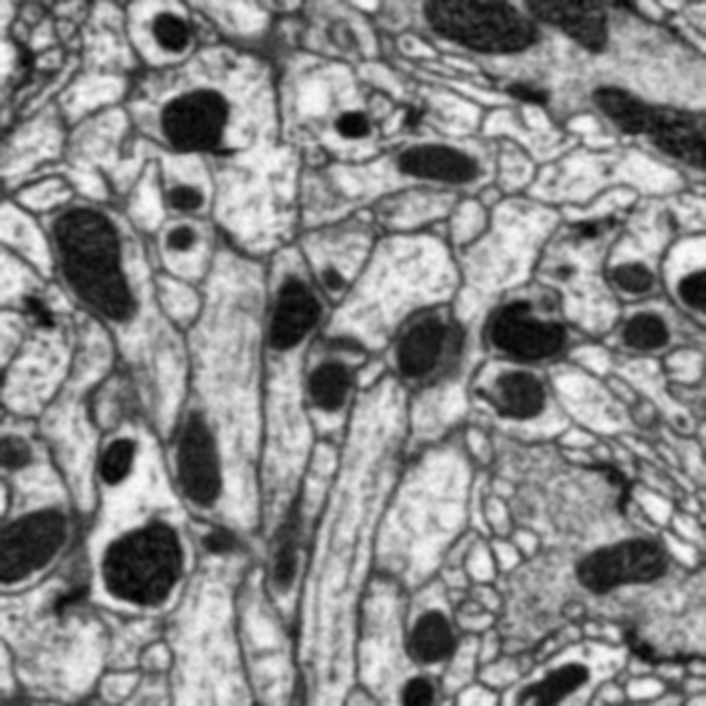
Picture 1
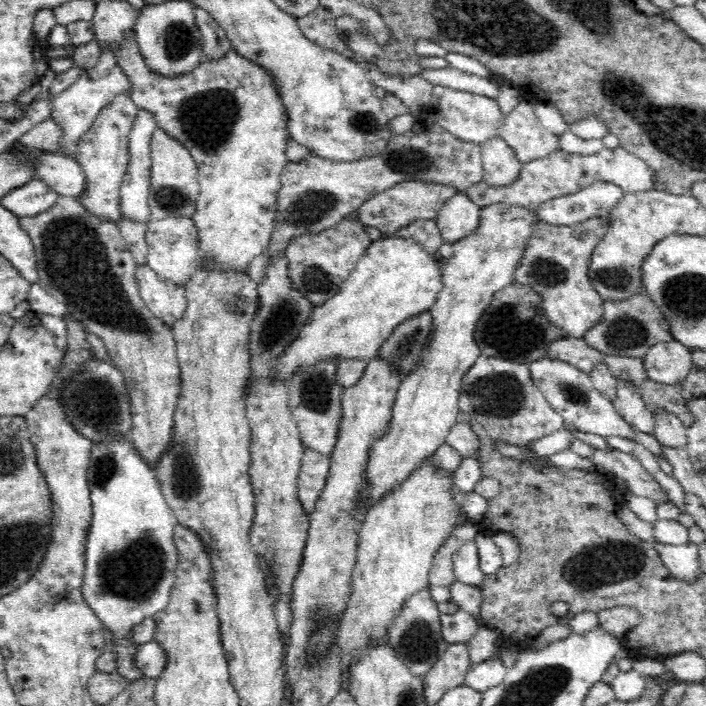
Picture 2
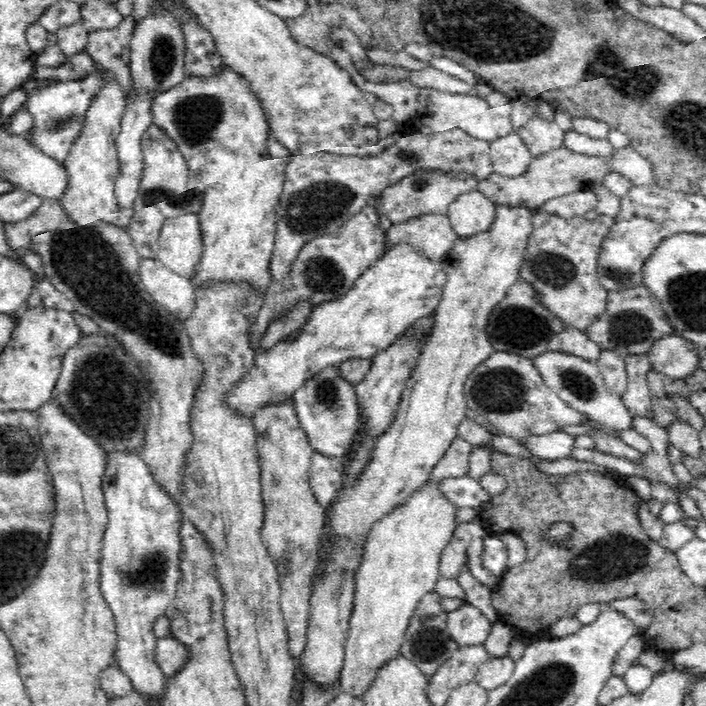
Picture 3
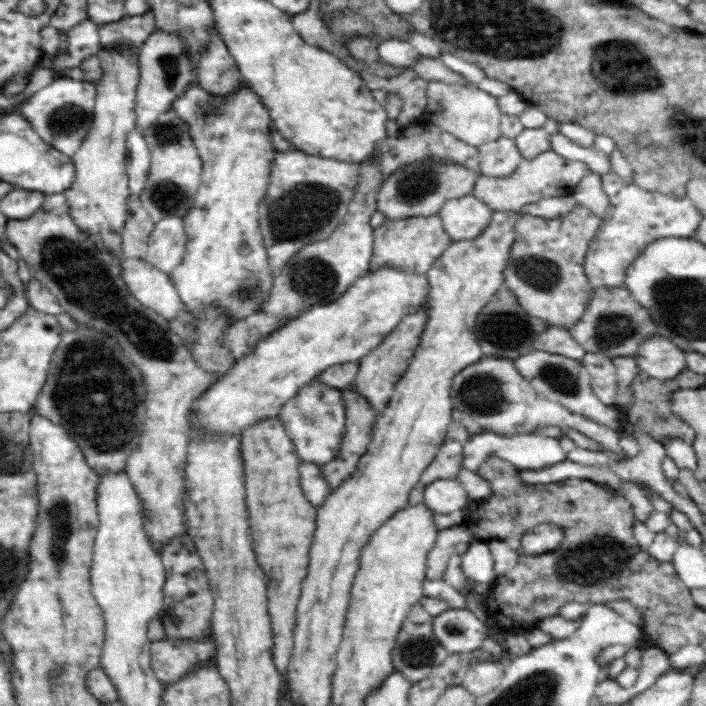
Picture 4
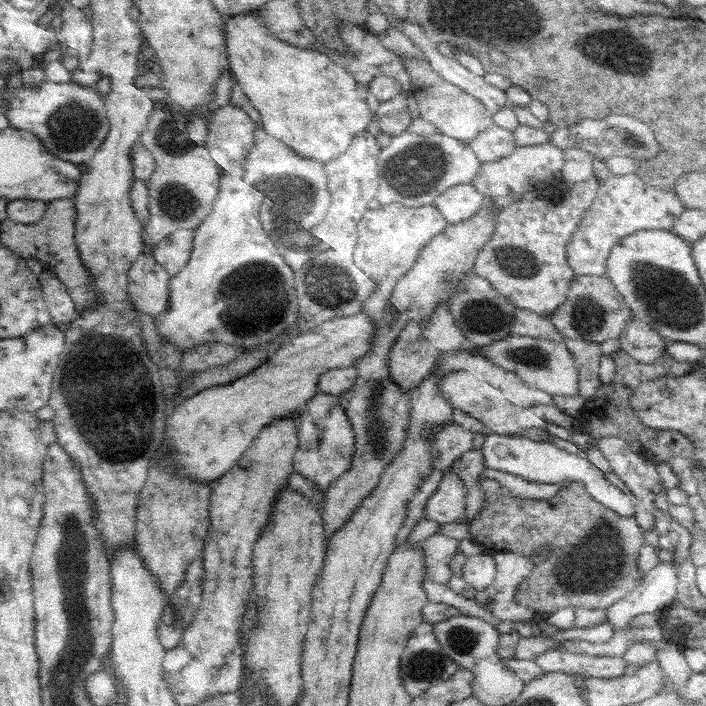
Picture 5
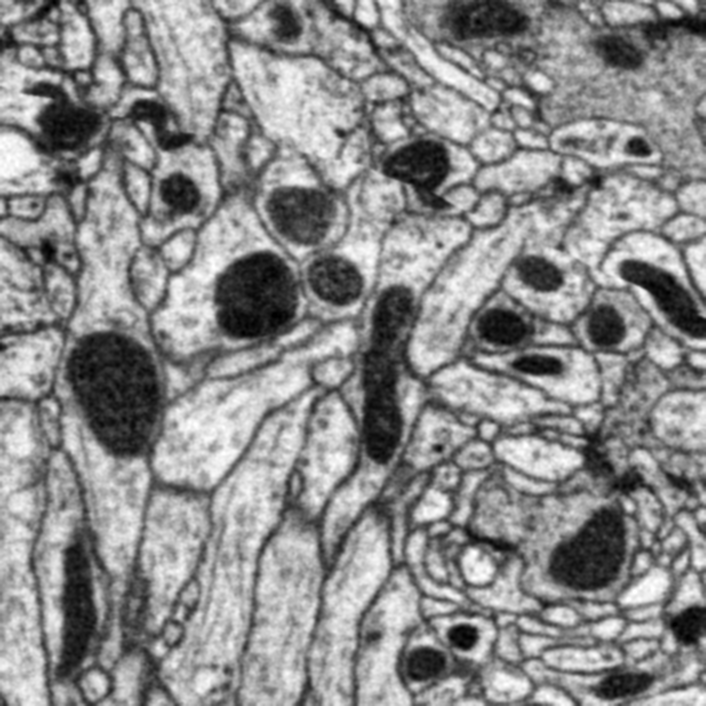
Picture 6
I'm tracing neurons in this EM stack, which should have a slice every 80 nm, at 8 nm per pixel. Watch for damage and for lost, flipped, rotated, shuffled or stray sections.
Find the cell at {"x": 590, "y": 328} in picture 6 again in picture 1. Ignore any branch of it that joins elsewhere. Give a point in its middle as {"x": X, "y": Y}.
{"x": 653, "y": 326}

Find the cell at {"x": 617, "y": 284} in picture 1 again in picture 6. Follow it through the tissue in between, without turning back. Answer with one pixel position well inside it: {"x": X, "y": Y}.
{"x": 622, "y": 203}

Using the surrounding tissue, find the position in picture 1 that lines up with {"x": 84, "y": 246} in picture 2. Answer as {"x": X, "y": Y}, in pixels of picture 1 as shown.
{"x": 97, "y": 245}

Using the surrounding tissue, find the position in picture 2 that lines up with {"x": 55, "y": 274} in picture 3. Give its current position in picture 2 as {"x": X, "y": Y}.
{"x": 45, "y": 278}

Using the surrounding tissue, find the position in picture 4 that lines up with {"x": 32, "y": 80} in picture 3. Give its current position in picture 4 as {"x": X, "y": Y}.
{"x": 42, "y": 76}

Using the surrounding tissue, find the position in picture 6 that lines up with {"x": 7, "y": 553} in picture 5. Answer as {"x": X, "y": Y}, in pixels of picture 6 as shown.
{"x": 10, "y": 549}

